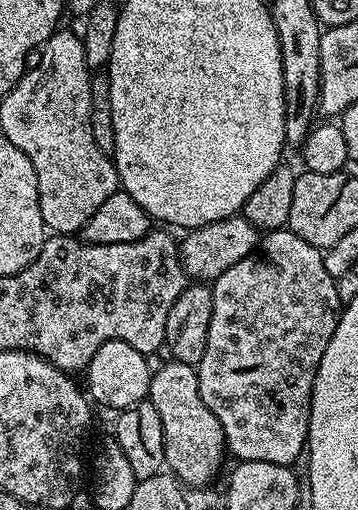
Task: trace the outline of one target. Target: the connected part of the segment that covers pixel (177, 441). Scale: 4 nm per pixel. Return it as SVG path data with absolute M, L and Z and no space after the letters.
M168 362L161 369L154 371L149 378L148 401L159 410L159 422L163 422L163 442L165 443L165 463L168 471L190 489L205 488L214 483L217 471L221 463L227 460L227 449L225 447L225 435L219 426L219 418L207 410L203 398L199 394L197 385L197 370L192 364L179 364Z

